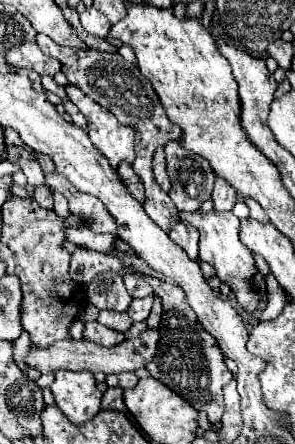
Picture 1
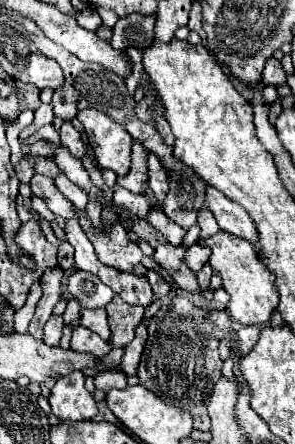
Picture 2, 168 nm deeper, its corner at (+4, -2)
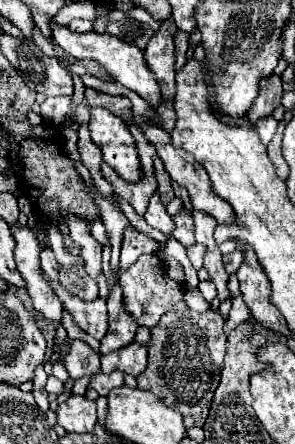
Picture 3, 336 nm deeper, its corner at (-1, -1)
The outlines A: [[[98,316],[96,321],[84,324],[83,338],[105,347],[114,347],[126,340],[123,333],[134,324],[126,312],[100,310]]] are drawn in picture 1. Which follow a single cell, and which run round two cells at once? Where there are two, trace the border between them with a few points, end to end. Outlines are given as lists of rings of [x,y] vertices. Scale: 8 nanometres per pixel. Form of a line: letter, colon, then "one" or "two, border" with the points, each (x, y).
A: two, border (95, 322), (118, 330), (122, 334)

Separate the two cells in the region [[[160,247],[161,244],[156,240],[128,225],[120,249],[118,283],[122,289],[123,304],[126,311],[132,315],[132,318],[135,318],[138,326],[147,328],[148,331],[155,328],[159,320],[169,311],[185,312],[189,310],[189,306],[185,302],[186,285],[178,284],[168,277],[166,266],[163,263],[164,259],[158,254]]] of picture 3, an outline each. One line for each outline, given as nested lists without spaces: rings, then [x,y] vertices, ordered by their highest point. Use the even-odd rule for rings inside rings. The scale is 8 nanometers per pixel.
[[[128,225],[121,244],[119,270],[133,266],[142,254],[158,253],[160,247],[161,244],[156,240]]]
[[[158,253],[142,254],[133,266],[119,270],[119,286],[122,289],[123,304],[127,312],[135,318],[139,327],[151,331],[169,311],[185,312],[189,306],[185,302],[184,284],[178,284],[168,277],[164,259]]]

